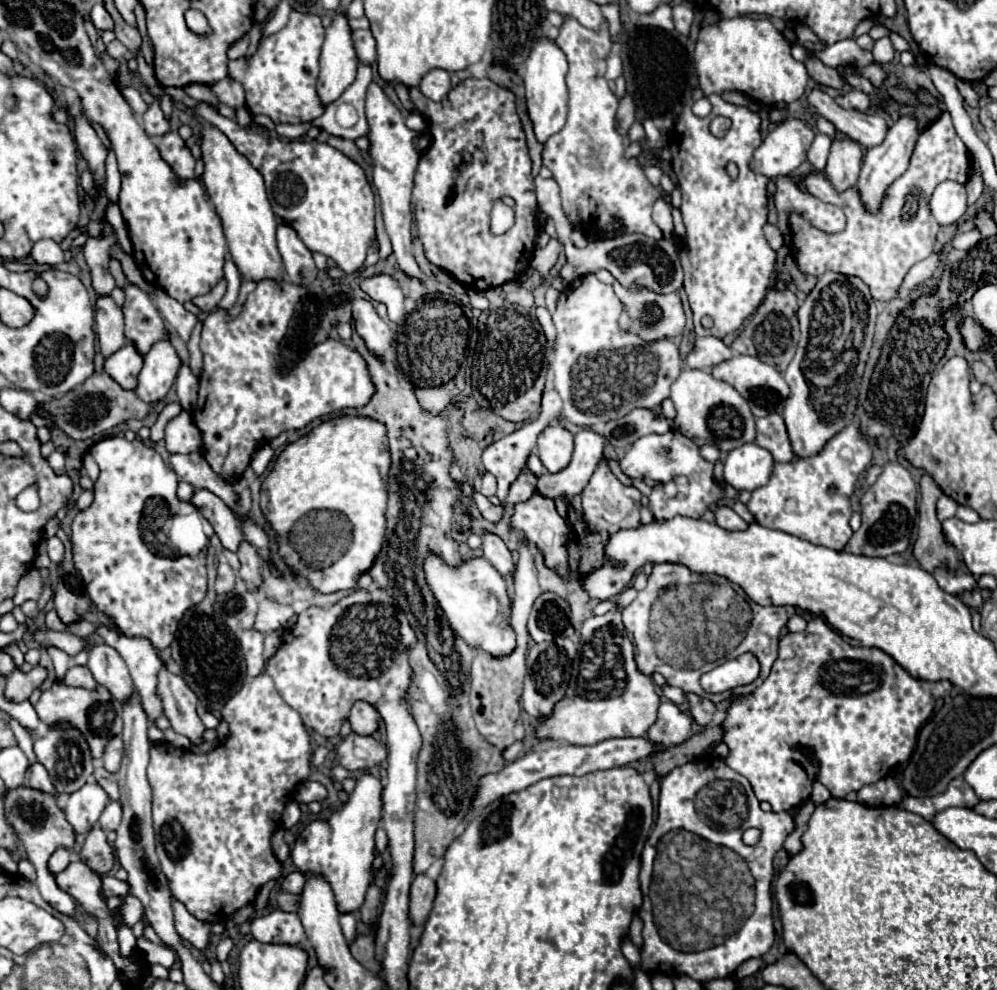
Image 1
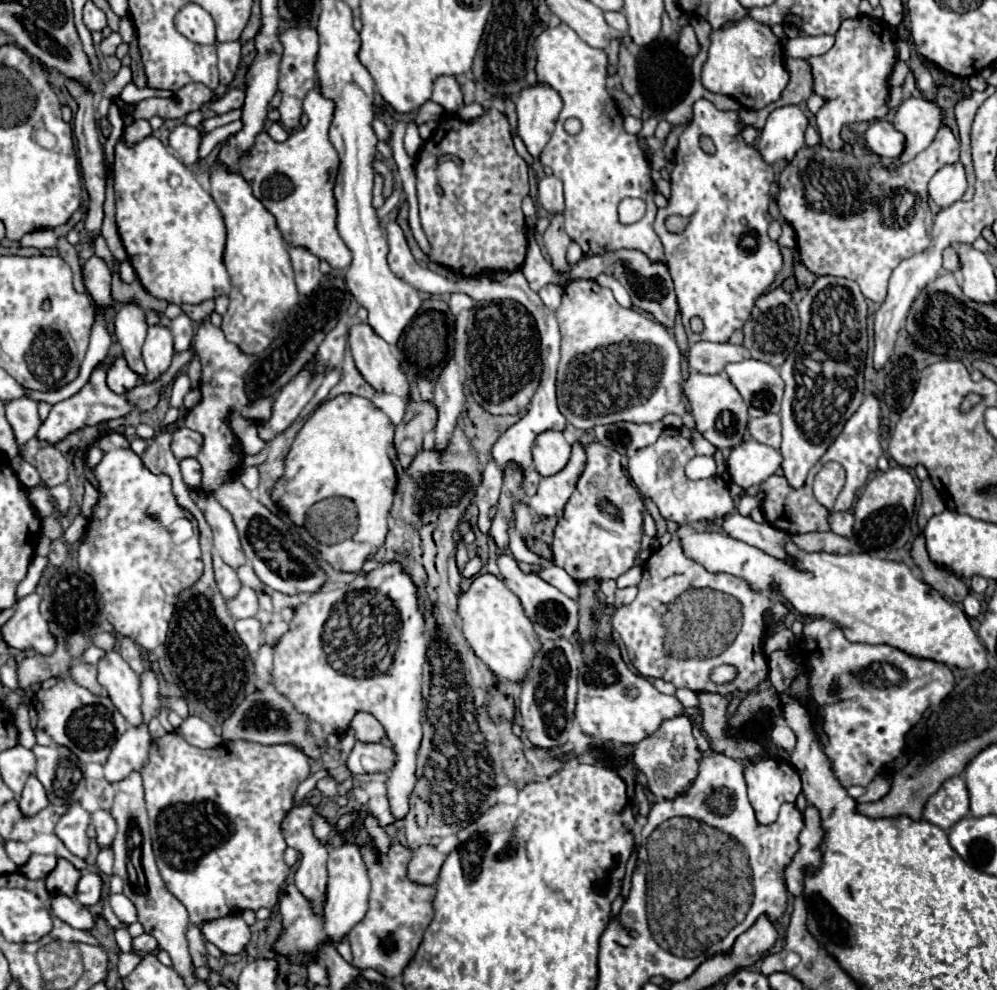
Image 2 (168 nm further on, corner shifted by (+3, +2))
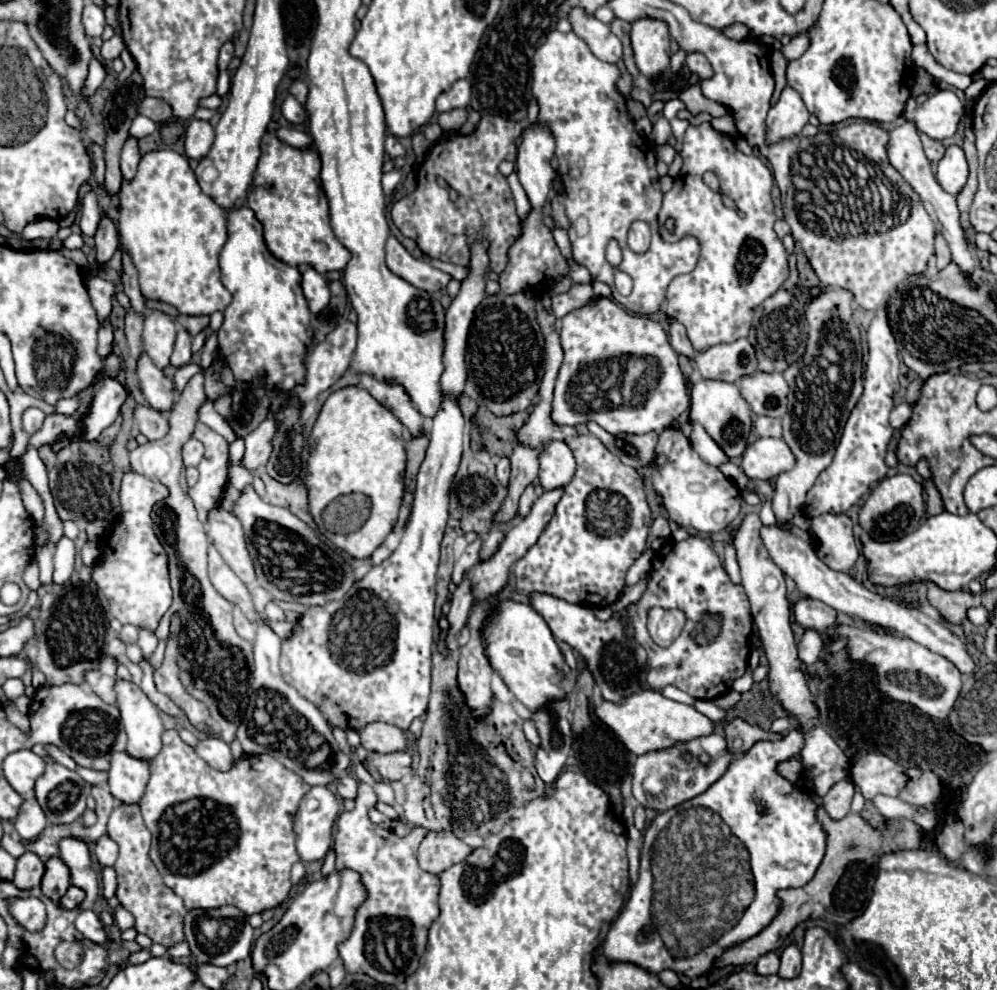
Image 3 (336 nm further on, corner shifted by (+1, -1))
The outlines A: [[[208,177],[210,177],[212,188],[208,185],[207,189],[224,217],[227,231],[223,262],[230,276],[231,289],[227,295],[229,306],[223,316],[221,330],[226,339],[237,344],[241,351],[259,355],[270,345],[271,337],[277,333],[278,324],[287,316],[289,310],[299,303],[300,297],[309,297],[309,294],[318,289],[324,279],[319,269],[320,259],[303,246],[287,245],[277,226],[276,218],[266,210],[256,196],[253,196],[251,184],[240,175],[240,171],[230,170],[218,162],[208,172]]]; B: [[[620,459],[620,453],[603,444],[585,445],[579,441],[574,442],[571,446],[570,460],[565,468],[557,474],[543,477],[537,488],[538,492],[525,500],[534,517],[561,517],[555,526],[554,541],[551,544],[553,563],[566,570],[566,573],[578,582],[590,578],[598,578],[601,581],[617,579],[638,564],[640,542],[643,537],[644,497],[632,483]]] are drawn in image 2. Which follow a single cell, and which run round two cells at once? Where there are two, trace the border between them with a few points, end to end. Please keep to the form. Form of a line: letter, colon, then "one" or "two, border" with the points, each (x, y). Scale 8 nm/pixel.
A: two, border (287, 245), (286, 251), (294, 274), (296, 291), (300, 296)
B: two, border (585, 445), (586, 460), (584, 469), (576, 481), (573, 492), (564, 504), (560, 516)

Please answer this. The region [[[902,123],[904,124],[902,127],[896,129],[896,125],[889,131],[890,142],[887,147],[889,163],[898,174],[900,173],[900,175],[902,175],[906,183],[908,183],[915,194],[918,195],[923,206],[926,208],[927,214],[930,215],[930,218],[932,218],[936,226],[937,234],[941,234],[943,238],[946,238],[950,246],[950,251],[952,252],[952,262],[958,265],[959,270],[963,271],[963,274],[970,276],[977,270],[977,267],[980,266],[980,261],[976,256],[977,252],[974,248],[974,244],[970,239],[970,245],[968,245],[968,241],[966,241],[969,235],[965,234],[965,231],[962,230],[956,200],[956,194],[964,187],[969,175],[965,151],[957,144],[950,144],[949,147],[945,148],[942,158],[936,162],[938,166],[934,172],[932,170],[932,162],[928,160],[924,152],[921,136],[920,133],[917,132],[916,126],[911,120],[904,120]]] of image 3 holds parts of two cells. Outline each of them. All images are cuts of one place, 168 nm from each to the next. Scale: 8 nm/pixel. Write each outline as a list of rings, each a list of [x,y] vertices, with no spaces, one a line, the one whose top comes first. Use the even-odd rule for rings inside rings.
[[[904,120],[902,123],[904,124],[902,127],[896,129],[896,125],[889,131],[890,142],[887,147],[889,163],[898,174],[900,173],[900,175],[902,175],[906,183],[908,183],[915,194],[918,195],[923,206],[926,208],[927,214],[930,215],[930,218],[932,218],[936,226],[937,234],[941,234],[943,238],[946,238],[950,246],[950,251],[952,252],[952,262],[958,265],[959,270],[963,271],[963,274],[970,276],[977,270],[977,267],[980,266],[980,261],[976,256],[977,252],[974,248],[974,244],[970,239],[970,245],[968,245],[968,241],[966,241],[969,235],[965,234],[965,231],[962,230],[956,196],[947,193],[936,180],[936,174],[932,170],[932,162],[926,157],[921,136],[920,133],[917,132],[916,126],[911,120]]]
[[[950,144],[936,163],[936,180],[947,193],[956,196],[964,187],[969,175],[965,151],[957,144]]]

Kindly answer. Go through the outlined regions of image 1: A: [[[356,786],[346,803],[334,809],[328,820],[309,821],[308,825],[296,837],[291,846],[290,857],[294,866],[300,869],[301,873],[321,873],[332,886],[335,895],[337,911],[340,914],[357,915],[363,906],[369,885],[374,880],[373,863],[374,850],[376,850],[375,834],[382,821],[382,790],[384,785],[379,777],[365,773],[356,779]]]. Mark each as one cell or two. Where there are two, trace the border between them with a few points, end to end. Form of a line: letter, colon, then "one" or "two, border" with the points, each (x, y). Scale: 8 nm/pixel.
A: one

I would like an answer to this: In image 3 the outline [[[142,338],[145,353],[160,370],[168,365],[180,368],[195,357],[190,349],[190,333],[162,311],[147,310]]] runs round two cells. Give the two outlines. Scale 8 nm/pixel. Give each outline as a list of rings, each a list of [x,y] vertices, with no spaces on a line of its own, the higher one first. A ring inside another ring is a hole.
[[[147,310],[143,328],[143,347],[145,353],[154,362],[154,366],[163,370],[170,364],[178,324],[166,313]]]
[[[178,327],[177,337],[175,339],[173,353],[170,357],[170,364],[172,367],[180,368],[183,365],[188,365],[193,361],[195,355],[190,349],[192,336],[186,329]]]

